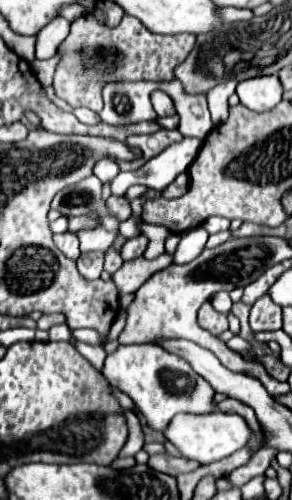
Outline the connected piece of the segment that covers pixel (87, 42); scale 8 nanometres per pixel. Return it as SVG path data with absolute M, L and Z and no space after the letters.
M84 16L72 24L72 30L64 44L58 48L62 62L54 74L54 92L70 106L84 106L94 112L102 110L102 82L114 80L172 80L174 66L186 58L194 48L194 34L154 34L138 18L124 16L116 28L108 28L96 22L92 16Z

